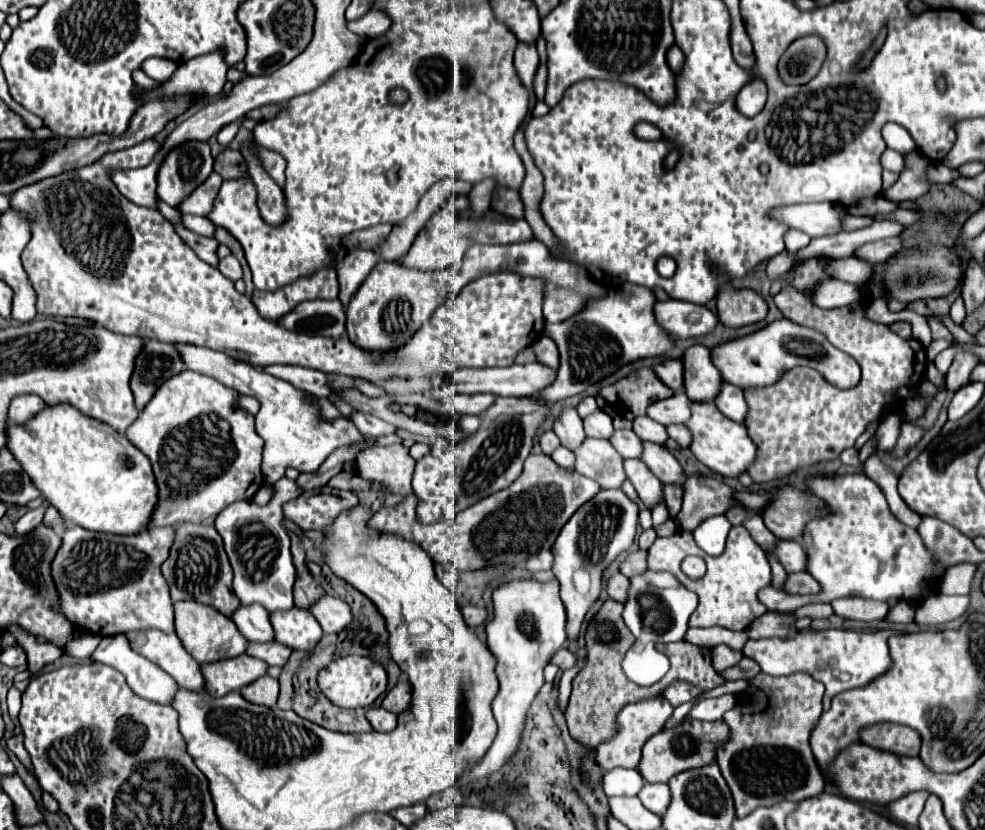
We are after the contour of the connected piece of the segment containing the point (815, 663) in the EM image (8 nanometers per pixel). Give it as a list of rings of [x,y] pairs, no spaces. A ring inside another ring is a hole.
[[[817,631],[817,633],[803,633],[791,635],[789,639],[761,639],[761,641],[747,641],[743,647],[743,655],[751,657],[759,663],[761,671],[771,677],[791,675],[793,671],[807,671],[817,681],[821,681],[827,689],[827,705],[831,699],[847,689],[865,687],[873,679],[887,673],[893,665],[889,647],[887,647],[887,633],[859,633],[859,631]]]

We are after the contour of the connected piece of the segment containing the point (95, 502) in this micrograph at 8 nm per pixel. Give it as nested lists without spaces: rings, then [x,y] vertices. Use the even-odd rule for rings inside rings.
[[[67,403],[45,407],[45,411],[31,419],[25,427],[15,427],[9,423],[7,447],[25,467],[35,487],[53,507],[59,509],[61,517],[67,523],[99,533],[137,535],[149,527],[151,517],[157,511],[159,487],[155,483],[155,473],[149,459],[137,447],[133,447],[125,435],[115,433],[109,425],[79,413]]]

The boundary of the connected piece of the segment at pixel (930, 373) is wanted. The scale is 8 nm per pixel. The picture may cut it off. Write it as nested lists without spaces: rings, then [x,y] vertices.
[[[929,363],[927,365],[927,371],[925,371],[925,377],[939,389],[939,393],[941,391],[945,391],[945,375],[941,373],[941,371],[937,371],[937,367],[933,365],[933,363]]]

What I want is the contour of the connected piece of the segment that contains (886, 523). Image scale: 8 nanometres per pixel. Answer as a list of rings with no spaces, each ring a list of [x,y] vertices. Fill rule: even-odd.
[[[851,473],[851,475],[835,475],[835,477],[813,477],[807,481],[807,489],[811,493],[817,493],[817,497],[825,499],[829,507],[833,507],[833,519],[817,519],[817,523],[809,523],[805,527],[805,551],[809,555],[809,567],[807,573],[811,573],[819,585],[821,593],[807,597],[807,595],[791,595],[785,591],[777,591],[775,587],[765,587],[761,591],[761,603],[769,611],[795,611],[807,603],[831,603],[833,599],[839,597],[867,597],[867,599],[877,599],[877,601],[889,601],[889,599],[899,599],[899,601],[909,601],[913,605],[921,605],[925,599],[935,595],[939,591],[939,581],[943,579],[947,567],[939,565],[937,555],[933,549],[929,549],[919,531],[913,527],[907,527],[901,523],[887,505],[887,499],[881,491],[881,487],[871,481],[863,473]]]

